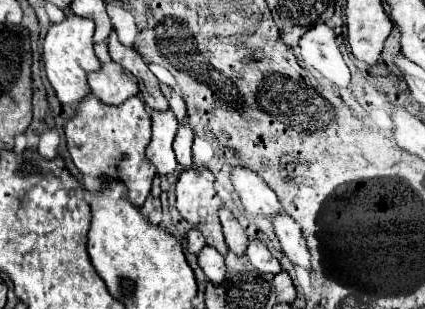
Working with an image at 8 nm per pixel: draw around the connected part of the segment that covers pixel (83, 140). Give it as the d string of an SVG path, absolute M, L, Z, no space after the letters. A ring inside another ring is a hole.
M93 94L85 96L81 102L77 102L75 114L65 118L65 136L71 160L79 172L97 180L121 180L129 190L129 200L135 206L143 206L151 190L155 170L145 158L145 146L151 138L151 114L139 96L131 96L119 106L103 104Z

